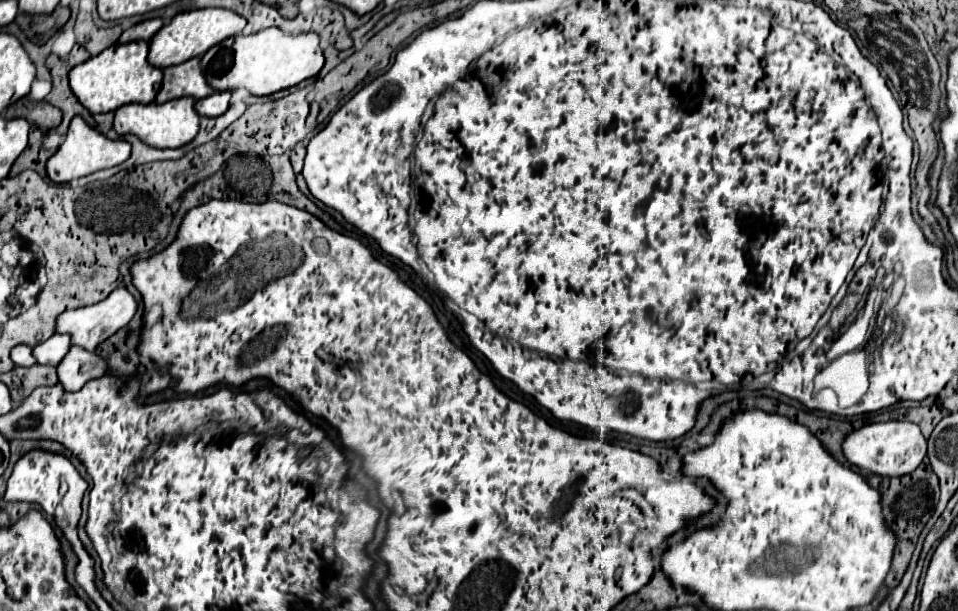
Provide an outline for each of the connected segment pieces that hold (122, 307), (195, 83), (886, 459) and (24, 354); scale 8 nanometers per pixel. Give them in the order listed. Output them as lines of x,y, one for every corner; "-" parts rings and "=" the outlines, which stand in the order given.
121,286
121,288
113,290
105,300
101,300
101,302
97,302
93,306
85,306
85,308
63,312
57,318
55,334
69,334
71,336
71,346
81,346
85,350
95,350
103,340
107,340
119,328
123,328
133,318
135,312
137,312
135,298
127,292
125,286
=
191,58
179,66
169,66
163,70
163,86
155,98
155,102
169,102
183,96
191,96
195,100
209,96
213,90
207,86
203,78
199,58
=
892,420
879,424
865,424
855,432
849,432
841,444
843,456
849,464
879,476
903,476
913,472
925,458
927,440
923,438
917,424
908,421
=
19,344
11,350
11,360
15,366
33,366
35,358
31,358
31,348
25,344

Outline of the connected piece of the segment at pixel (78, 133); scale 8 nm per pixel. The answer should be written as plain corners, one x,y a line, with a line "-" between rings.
75,116
69,124
69,132
65,136
65,142
61,144
61,148
47,160
47,176
51,182
57,184
65,184
71,182
75,178
93,174
97,170
103,168
111,168
117,166
121,162
125,162
131,154
131,144
125,140
109,140
107,136
103,136
101,132
93,130
91,126
87,126
87,122
79,116

